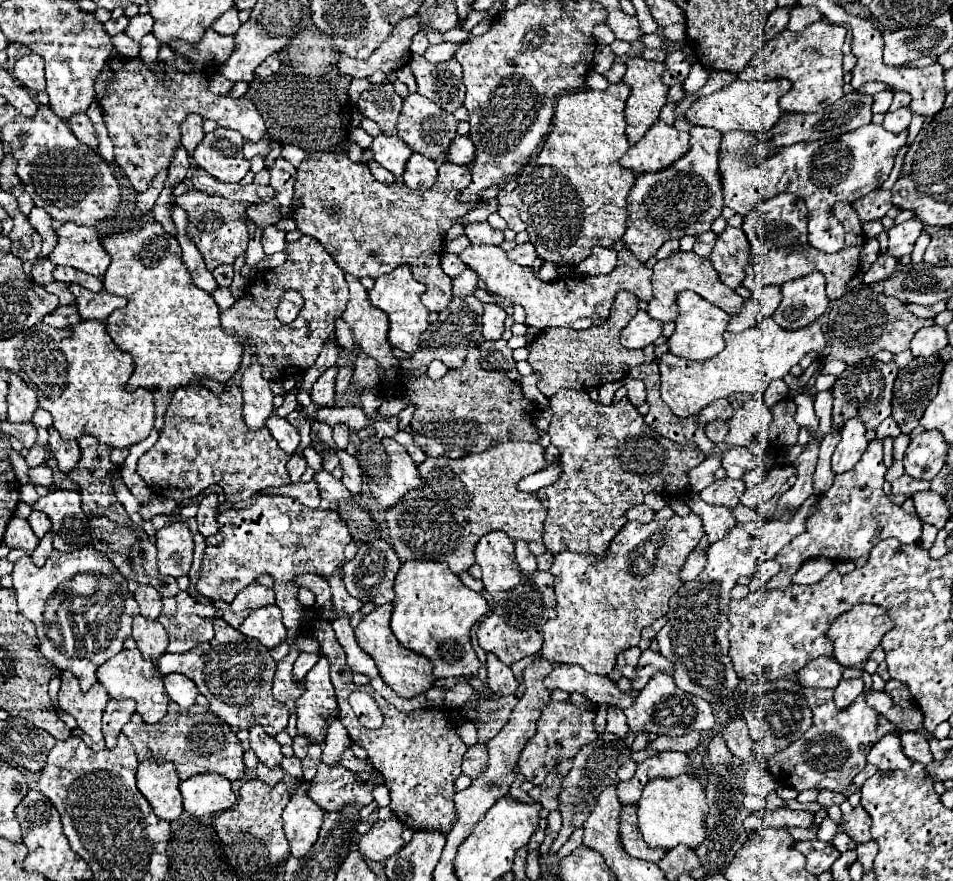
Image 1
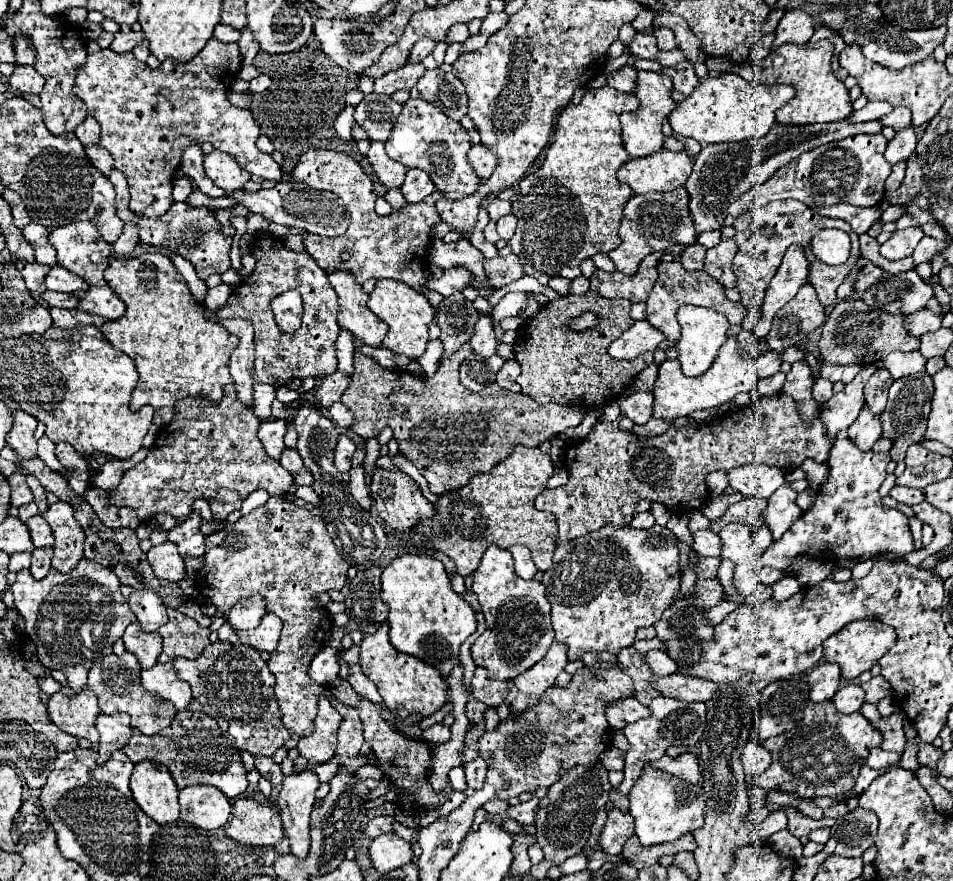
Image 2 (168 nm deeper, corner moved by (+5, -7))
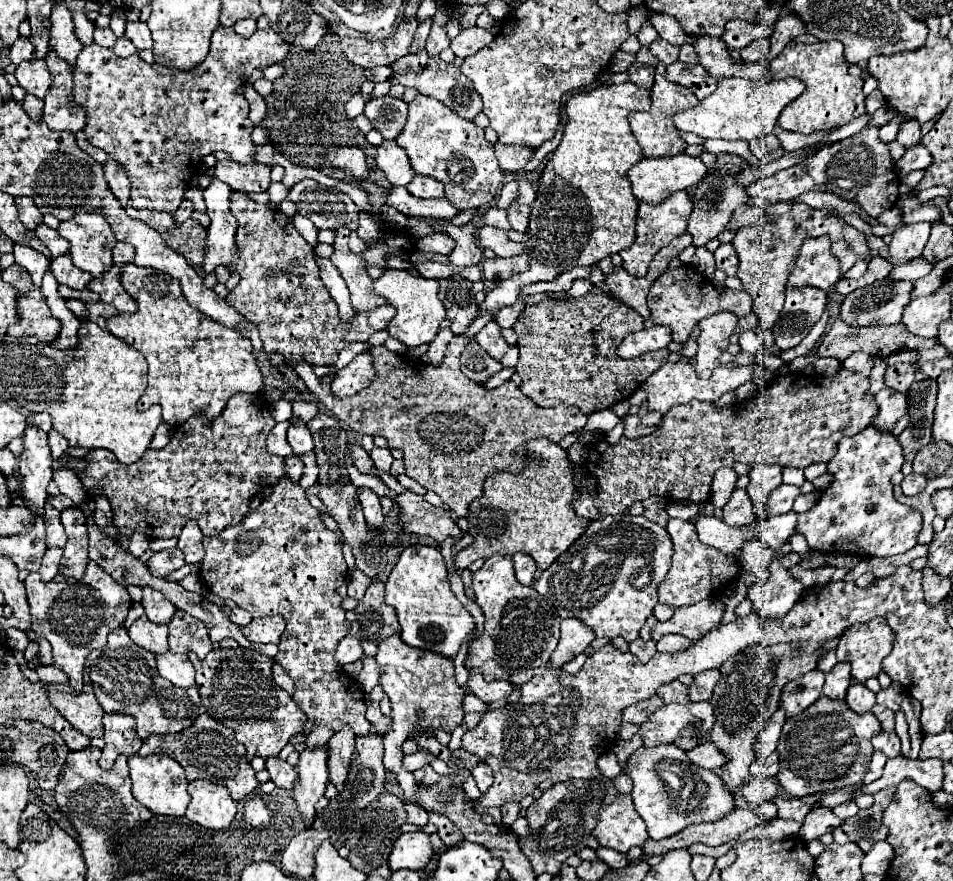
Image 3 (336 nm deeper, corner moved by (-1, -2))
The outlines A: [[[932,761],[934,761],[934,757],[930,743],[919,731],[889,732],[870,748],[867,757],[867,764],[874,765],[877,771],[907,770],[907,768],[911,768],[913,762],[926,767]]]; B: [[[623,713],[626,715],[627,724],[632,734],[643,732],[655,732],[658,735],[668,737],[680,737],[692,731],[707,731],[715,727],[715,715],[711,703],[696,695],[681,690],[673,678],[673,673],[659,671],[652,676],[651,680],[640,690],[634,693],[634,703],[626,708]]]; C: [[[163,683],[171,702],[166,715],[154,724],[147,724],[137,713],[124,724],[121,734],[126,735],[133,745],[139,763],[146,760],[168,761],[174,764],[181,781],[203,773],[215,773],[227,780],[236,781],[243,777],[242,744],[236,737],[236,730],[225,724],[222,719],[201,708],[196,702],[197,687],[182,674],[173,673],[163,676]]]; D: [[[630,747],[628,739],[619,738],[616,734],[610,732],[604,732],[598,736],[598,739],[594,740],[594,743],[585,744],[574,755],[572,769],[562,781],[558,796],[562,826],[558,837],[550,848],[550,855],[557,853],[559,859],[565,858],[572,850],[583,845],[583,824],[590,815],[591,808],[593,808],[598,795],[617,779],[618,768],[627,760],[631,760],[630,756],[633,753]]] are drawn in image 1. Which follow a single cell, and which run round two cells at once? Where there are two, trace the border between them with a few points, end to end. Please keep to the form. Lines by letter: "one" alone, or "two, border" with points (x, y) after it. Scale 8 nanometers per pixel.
A: two, border (899, 733), (903, 751), (913, 761)
B: one
C: two, border (171, 701), (183, 708), (189, 707), (194, 702)
D: two, border (582, 827), (578, 826), (557, 852)

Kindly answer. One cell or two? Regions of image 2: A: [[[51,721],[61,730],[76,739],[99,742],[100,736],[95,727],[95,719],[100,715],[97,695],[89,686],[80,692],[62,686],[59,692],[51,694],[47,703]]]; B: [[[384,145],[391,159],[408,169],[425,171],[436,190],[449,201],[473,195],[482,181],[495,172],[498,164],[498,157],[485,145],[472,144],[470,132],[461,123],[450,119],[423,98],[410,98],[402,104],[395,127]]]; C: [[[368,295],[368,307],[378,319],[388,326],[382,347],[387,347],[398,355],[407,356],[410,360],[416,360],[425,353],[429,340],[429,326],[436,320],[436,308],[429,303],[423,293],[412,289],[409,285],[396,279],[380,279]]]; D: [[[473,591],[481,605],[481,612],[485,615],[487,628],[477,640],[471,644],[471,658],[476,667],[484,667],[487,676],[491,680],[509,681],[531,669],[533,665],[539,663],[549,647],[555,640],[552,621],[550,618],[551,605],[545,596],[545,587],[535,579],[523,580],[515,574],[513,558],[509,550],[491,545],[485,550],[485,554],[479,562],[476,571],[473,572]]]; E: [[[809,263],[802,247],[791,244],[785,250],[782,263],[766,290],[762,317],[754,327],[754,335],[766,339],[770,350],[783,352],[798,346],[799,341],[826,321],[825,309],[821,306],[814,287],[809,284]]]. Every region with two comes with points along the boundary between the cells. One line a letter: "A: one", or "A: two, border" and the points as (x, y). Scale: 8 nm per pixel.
A: one
B: two, border (472, 144), (467, 153), (467, 158), (475, 173), (482, 180)
C: one
D: one
E: two, border (808, 284), (806, 283), (772, 317), (771, 326), (764, 337)

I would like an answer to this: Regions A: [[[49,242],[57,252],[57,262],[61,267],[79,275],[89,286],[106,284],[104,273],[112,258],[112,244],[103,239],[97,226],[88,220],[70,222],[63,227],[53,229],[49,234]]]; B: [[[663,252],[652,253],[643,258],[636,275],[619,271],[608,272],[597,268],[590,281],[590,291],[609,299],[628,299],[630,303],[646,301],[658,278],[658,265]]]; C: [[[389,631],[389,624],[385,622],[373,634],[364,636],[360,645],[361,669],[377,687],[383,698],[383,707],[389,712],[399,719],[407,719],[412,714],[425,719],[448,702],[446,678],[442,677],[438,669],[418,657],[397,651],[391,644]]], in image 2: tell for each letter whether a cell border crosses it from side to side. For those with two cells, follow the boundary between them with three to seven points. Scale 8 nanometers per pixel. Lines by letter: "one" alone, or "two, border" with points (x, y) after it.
A: one
B: one
C: one

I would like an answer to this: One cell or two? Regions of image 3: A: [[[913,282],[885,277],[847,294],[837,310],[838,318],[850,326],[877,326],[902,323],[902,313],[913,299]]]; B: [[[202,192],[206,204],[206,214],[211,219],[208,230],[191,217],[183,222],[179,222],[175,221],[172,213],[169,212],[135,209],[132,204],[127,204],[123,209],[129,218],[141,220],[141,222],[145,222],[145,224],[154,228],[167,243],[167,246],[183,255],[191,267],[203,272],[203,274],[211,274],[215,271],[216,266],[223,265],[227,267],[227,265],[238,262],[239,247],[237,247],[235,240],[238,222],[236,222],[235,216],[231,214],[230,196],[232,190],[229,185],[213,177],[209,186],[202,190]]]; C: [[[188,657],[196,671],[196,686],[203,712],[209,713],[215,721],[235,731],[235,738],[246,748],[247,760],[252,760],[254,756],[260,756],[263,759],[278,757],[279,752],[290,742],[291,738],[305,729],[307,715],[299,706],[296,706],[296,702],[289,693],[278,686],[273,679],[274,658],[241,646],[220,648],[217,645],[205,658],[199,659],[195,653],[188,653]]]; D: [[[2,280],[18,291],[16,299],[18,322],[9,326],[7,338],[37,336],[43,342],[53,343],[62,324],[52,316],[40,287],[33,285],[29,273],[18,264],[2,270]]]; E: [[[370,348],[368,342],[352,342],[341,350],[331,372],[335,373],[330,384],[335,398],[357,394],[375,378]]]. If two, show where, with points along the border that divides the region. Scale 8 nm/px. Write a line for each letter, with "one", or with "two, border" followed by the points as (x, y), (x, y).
A: one
B: two, border (208, 230), (205, 250), (201, 270)
C: one
D: one
E: two, border (367, 351), (359, 353), (335, 374)

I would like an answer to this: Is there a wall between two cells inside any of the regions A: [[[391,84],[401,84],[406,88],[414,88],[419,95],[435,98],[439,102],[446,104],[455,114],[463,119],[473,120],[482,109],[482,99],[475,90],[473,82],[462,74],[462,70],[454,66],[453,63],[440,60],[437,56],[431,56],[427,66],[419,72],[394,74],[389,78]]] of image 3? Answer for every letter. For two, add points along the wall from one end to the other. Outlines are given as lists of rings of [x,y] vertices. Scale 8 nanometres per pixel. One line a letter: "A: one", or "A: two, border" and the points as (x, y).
A: one

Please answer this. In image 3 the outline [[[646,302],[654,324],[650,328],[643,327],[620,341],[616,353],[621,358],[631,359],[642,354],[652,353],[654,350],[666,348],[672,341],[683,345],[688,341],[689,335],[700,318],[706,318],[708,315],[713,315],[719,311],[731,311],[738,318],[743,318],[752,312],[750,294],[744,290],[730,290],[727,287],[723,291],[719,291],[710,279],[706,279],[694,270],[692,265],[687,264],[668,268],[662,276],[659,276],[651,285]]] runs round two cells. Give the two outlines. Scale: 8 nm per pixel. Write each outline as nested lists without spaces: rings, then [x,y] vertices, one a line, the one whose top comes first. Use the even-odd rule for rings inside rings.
[[[687,264],[668,268],[662,276],[659,276],[651,285],[646,302],[654,324],[668,326],[672,332],[672,341],[682,345],[688,341],[689,335],[700,318],[706,318],[719,311],[731,311],[738,318],[743,318],[752,312],[750,294],[744,290],[730,290],[727,287],[723,291],[719,291],[710,279],[706,279],[694,270],[692,265]]]
[[[653,324],[650,328],[643,327],[638,332],[625,336],[617,346],[616,353],[624,359],[636,358],[666,348],[670,342],[672,342],[671,329],[662,324]]]

